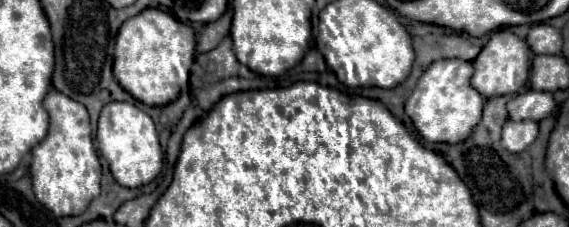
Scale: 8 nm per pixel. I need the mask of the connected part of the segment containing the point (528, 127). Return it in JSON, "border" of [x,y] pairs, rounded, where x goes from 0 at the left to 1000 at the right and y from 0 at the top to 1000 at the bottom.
{"border":[[[889,529],[882,564],[882,643],[893,670],[917,670],[924,661],[946,599],[946,546],[928,529],[928,537],[900,537]]]}

